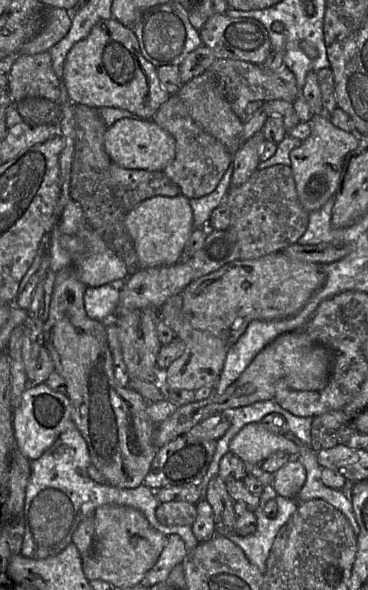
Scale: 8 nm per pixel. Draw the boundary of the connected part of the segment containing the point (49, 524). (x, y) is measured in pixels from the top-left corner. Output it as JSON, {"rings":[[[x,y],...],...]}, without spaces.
{"rings":[[[73,421],[69,423],[67,429],[59,435],[56,441],[38,459],[30,461],[31,475],[26,486],[24,505],[25,533],[21,555],[32,559],[45,559],[60,553],[72,542],[73,534],[80,522],[89,516],[93,516],[94,511],[102,505],[128,506],[140,511],[149,524],[165,536],[177,534],[184,541],[188,551],[191,551],[199,544],[190,526],[165,526],[157,520],[155,512],[159,501],[155,496],[154,490],[143,483],[133,489],[100,485],[89,477],[87,473],[89,465],[91,465],[91,459],[87,443]]]}

